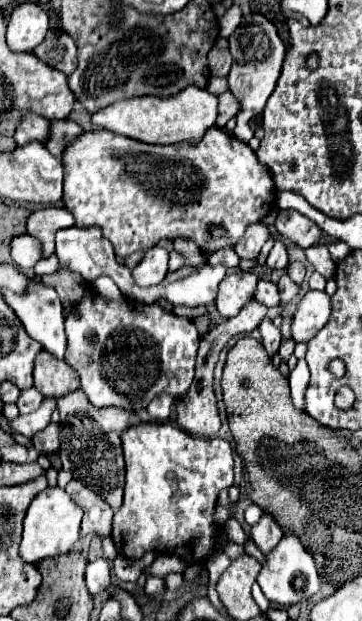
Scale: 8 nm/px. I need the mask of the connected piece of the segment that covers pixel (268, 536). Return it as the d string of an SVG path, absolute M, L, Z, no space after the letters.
M262 511L262 517L256 525L252 525L252 539L256 543L256 547L262 551L262 553L268 553L270 549L274 549L274 545L278 545L278 541L282 539L282 529L280 525L276 523L276 519Z

